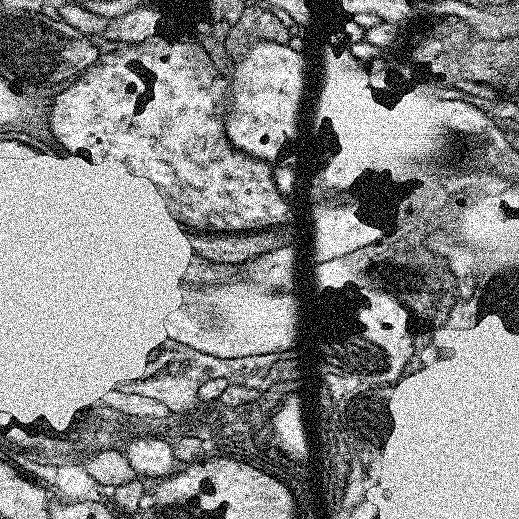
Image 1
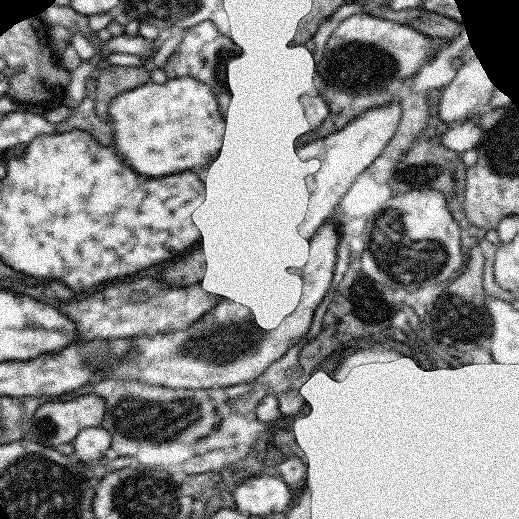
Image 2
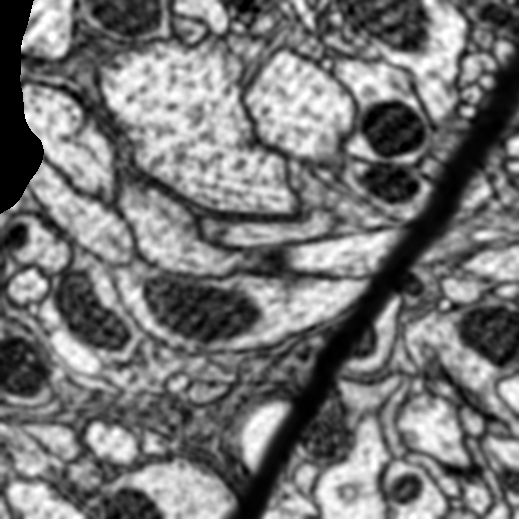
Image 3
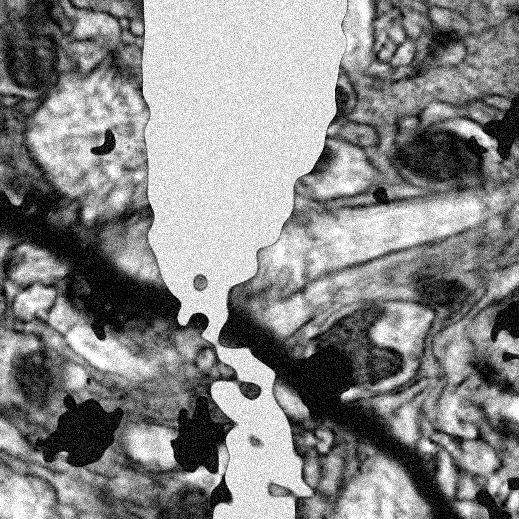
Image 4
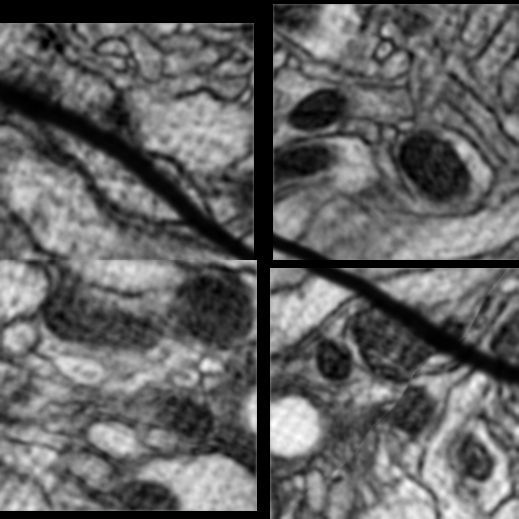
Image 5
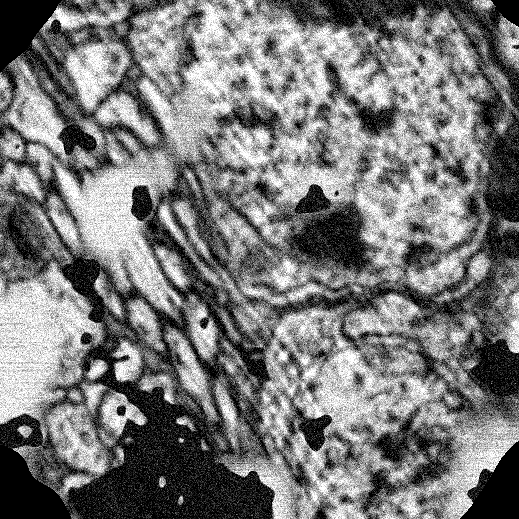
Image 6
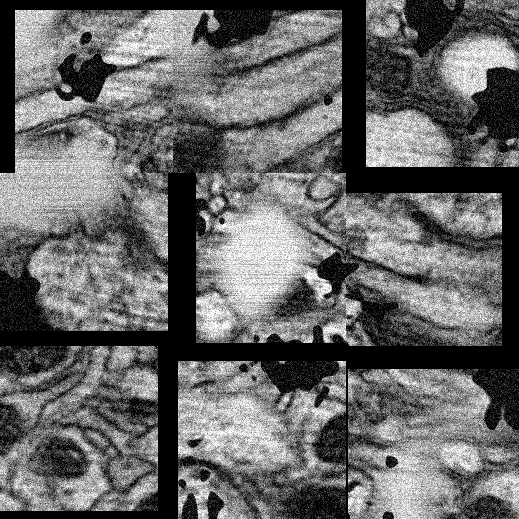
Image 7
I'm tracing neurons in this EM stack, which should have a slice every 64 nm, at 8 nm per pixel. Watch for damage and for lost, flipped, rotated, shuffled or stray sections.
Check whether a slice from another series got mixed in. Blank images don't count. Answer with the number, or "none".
6

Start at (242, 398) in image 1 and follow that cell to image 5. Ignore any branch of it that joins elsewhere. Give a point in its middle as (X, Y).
(210, 383)

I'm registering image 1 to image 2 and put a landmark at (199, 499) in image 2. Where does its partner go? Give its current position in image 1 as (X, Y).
(97, 431)

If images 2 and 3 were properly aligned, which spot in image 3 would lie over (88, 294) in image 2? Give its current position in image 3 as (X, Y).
(138, 173)

